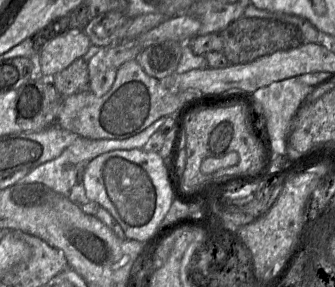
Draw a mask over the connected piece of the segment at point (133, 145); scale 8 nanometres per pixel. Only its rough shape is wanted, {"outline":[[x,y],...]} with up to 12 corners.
{"outline":[[159,118],[126,139],[79,136],[58,157],[19,182],[68,196],[92,159],[113,150],[142,149]]}

